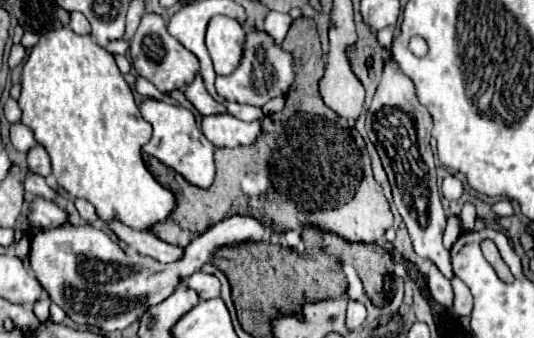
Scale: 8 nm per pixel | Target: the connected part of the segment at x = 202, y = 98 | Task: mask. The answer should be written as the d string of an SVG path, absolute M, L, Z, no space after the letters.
M195 74L193 82L189 82L189 86L185 86L185 98L199 110L199 114L207 116L207 114L219 114L219 112L227 112L227 108L223 104L219 104L217 100L213 100L209 96L209 92L205 90L205 84L201 82L201 76Z

